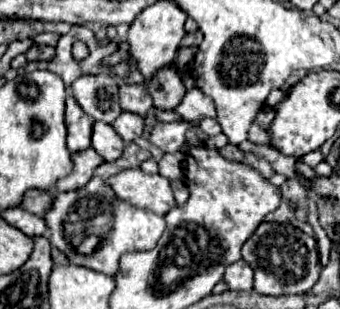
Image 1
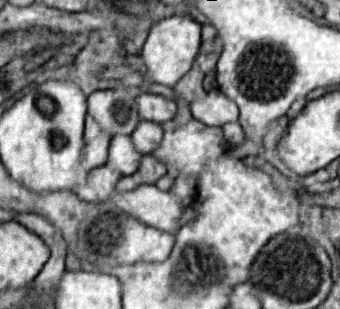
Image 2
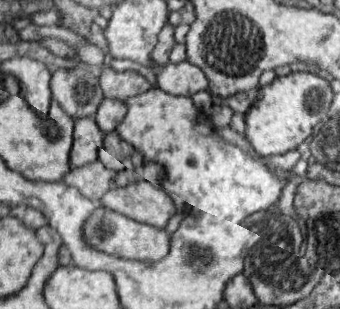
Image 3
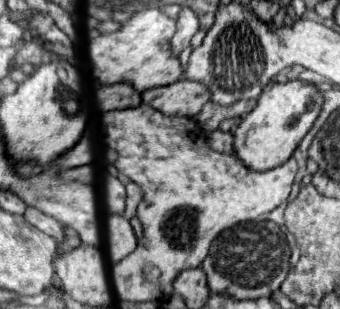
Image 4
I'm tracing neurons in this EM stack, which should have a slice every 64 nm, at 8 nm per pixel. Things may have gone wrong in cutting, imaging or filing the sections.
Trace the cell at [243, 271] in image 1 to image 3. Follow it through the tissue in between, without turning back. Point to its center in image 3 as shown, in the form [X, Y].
[239, 293]

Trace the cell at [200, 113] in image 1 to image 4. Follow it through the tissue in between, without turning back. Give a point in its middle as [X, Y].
[180, 99]

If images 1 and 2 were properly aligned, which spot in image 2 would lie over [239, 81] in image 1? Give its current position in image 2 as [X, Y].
[262, 92]

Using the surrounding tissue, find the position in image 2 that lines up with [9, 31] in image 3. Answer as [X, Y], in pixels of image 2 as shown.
[47, 55]

